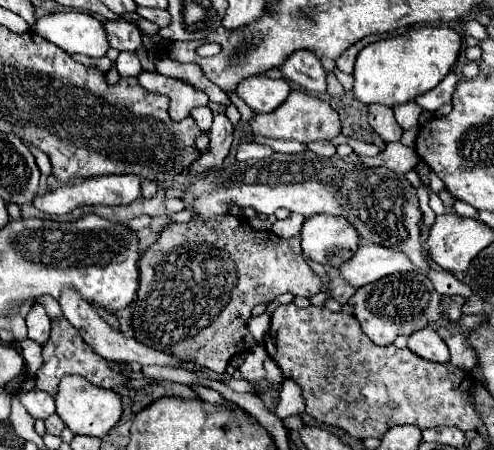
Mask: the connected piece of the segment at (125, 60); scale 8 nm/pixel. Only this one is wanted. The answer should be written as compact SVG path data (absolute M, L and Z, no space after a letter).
M122 51L120 57L116 59L116 69L122 77L130 77L130 75L140 75L144 69L140 65L140 59L136 57L136 53L132 51Z

